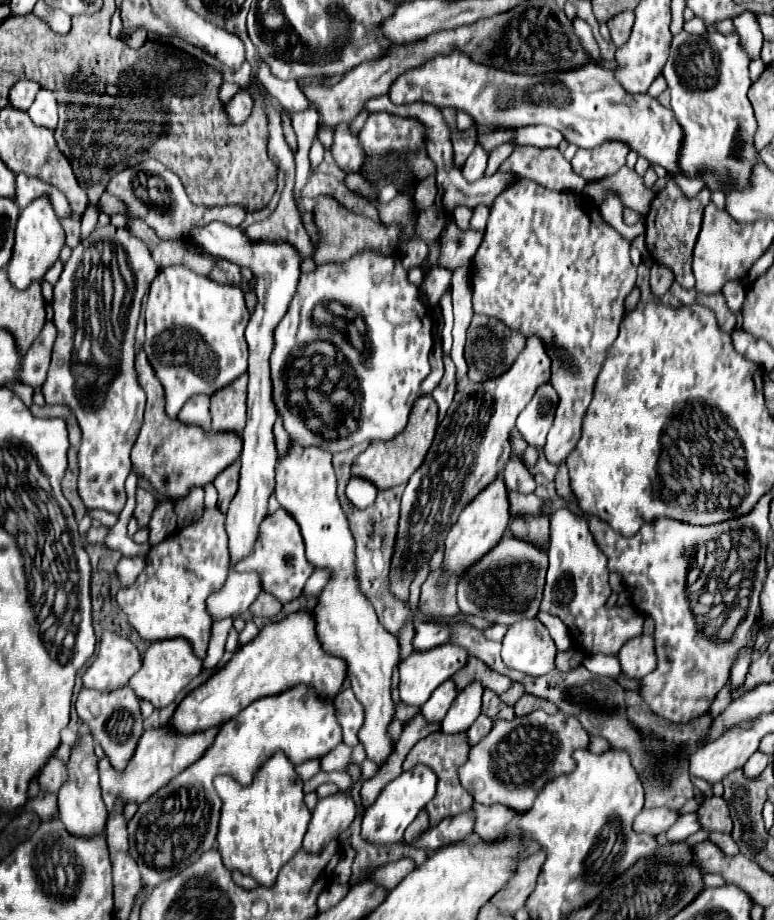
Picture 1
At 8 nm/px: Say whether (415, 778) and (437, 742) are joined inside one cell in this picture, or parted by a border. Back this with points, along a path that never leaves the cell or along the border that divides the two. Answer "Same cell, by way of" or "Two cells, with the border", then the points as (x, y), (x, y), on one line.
Two cells, with the border (403, 770), (413, 769), (416, 765), (426, 765), (426, 767), (429, 767), (437, 775), (437, 794), (435, 794), (434, 798), (427, 804), (426, 809)

